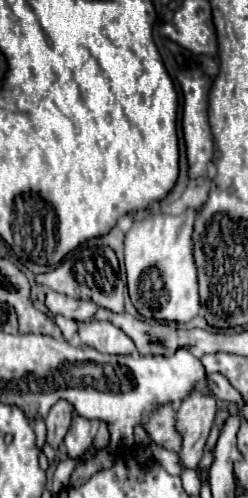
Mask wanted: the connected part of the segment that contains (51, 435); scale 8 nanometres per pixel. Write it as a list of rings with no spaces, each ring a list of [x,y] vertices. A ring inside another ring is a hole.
[[[58,400],[50,408],[50,414],[46,418],[46,426],[48,426],[46,442],[54,450],[58,450],[58,446],[62,444],[62,440],[64,440],[68,428],[70,428],[70,422],[72,422],[72,406],[66,400]]]

